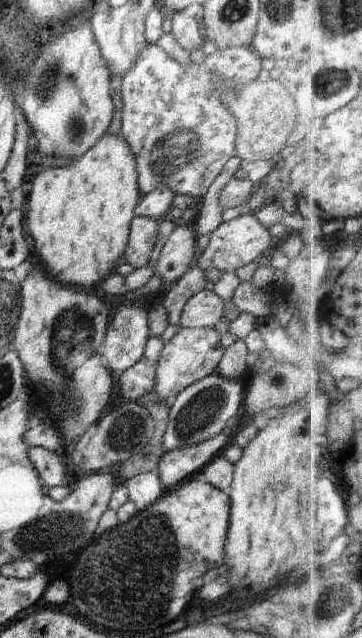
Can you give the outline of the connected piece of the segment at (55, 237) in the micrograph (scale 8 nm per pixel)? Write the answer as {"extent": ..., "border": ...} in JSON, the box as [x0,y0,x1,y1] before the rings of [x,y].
{"extent":[24,133,142,292],"border":[[[121,133],[118,136],[112,134],[104,134],[83,156],[74,159],[74,169],[45,169],[39,172],[33,181],[28,182],[28,189],[26,189],[26,206],[27,212],[24,213],[26,217],[26,225],[28,225],[28,233],[34,239],[34,255],[40,258],[46,267],[46,273],[58,281],[60,284],[67,286],[75,286],[76,288],[84,288],[94,292],[100,283],[102,283],[110,273],[116,269],[114,263],[117,259],[122,257],[125,252],[127,243],[129,242],[129,227],[131,226],[132,218],[135,216],[135,207],[139,204],[142,198],[142,193],[139,188],[137,180],[137,171],[135,164],[135,157],[129,148],[129,145],[124,141]]]}

